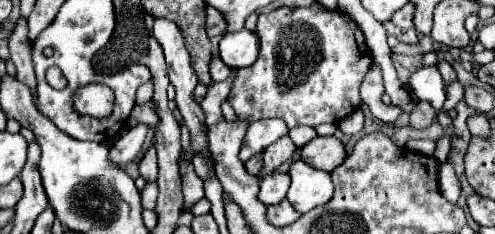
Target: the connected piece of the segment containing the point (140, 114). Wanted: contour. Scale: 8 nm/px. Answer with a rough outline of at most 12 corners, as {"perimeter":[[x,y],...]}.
{"perimeter":[[151,102],[135,106],[129,116],[129,124],[145,122],[155,128],[155,112]]}

